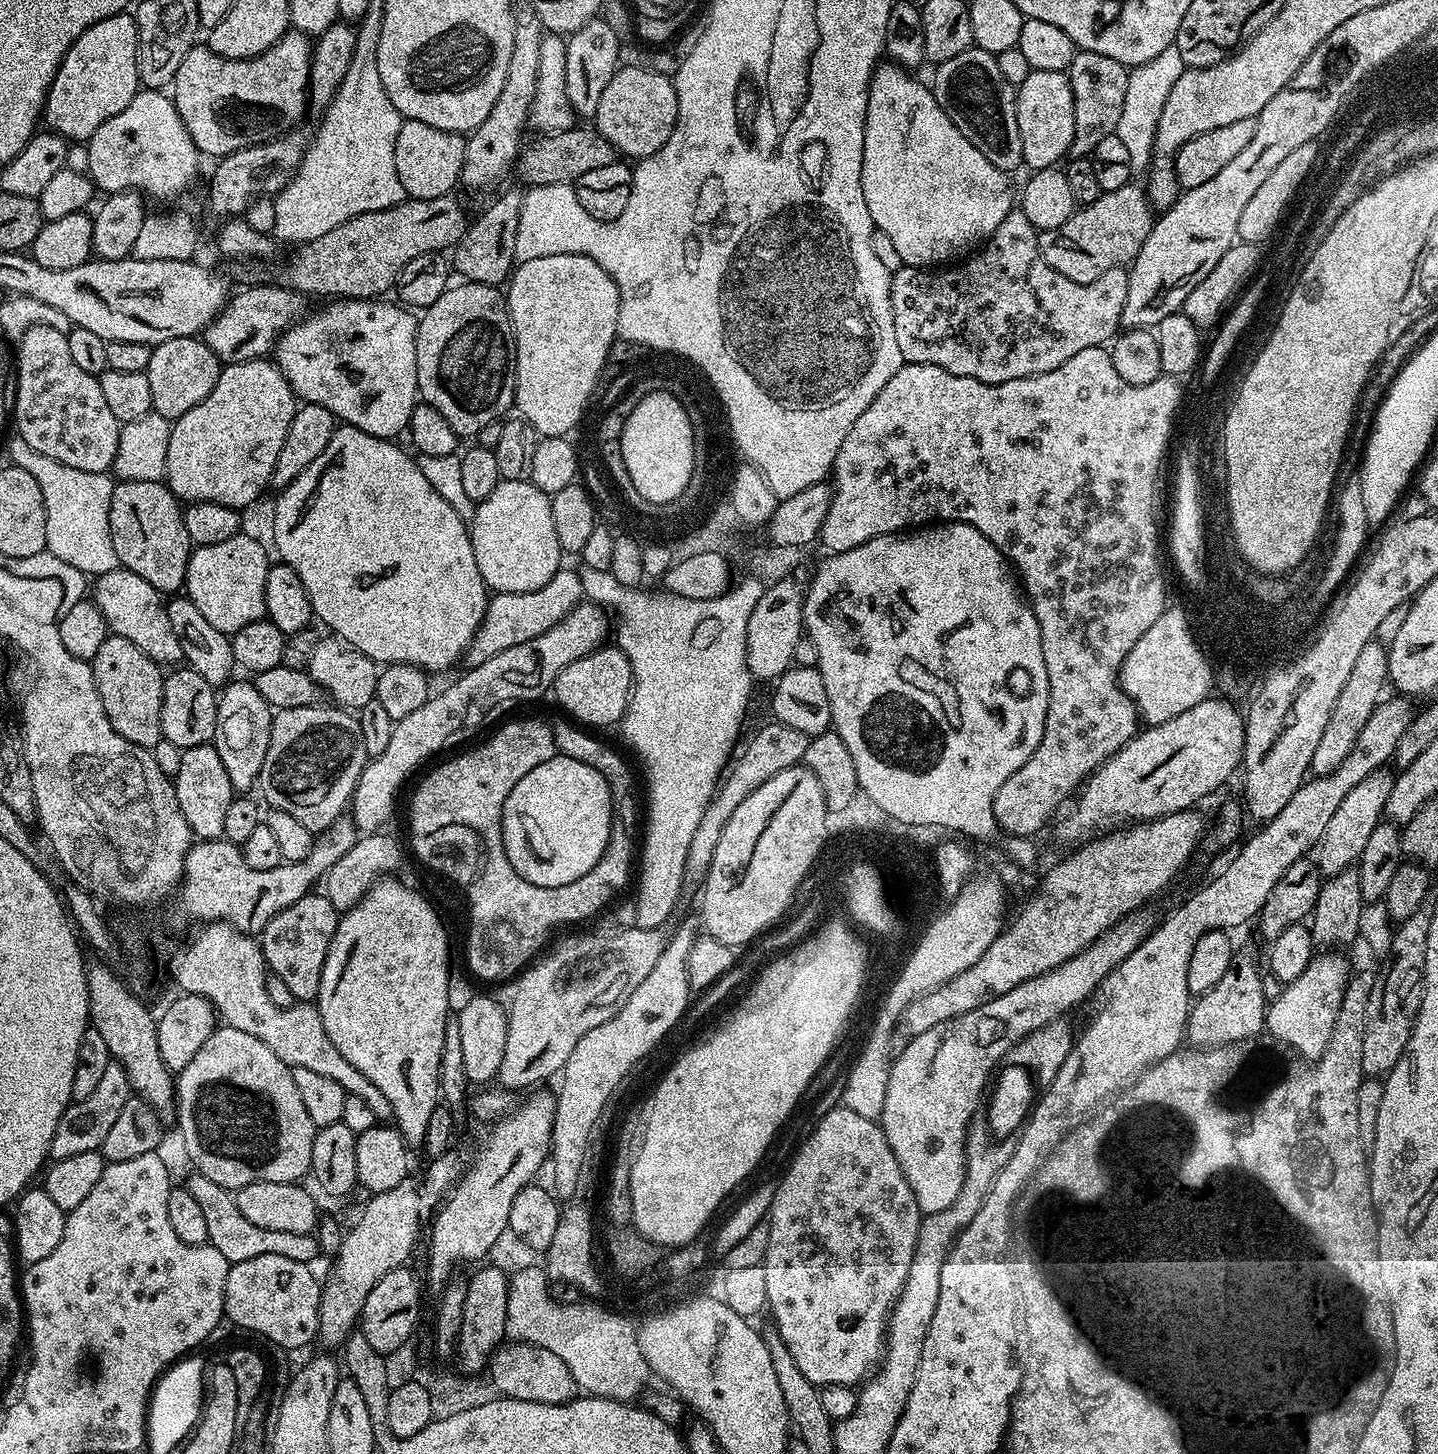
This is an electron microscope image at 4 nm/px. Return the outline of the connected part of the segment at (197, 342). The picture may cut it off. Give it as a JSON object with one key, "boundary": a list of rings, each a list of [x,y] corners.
{"boundary":[[[183,336],[155,345],[147,371],[152,411],[162,414],[171,422],[186,414],[186,410],[194,410],[194,406],[198,406],[198,402],[202,402],[202,398],[214,390],[214,382],[218,382],[221,367],[220,359],[202,338]]]}

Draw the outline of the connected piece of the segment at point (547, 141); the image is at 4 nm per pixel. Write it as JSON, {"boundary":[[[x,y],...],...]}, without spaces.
{"boundary":[[[573,126],[565,132],[541,135],[533,144],[525,143],[514,165],[515,175],[520,175],[528,186],[554,186],[555,184],[575,185],[582,174],[598,170],[602,166],[617,163],[618,153],[595,127]]]}

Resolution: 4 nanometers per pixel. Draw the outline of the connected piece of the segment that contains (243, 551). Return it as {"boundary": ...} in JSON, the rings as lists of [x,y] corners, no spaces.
{"boundary":[[[247,534],[226,538],[226,542],[214,542],[214,546],[193,547],[184,579],[186,595],[214,630],[237,632],[242,626],[250,626],[250,622],[265,619],[269,567],[267,550]]]}

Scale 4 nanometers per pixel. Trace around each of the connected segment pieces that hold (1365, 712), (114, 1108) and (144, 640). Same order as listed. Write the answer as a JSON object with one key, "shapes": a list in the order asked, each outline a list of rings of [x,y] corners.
{"shapes":[[[[1379,642],[1362,646],[1362,651],[1354,661],[1354,670],[1350,670],[1350,678],[1346,678],[1346,686],[1342,686],[1342,694],[1338,694],[1338,702],[1334,702],[1334,710],[1330,710],[1330,722],[1326,722],[1326,730],[1322,730],[1322,739],[1314,750],[1314,758],[1310,769],[1312,776],[1326,776],[1334,770],[1338,770],[1338,766],[1342,766],[1346,754],[1350,754],[1350,750],[1354,748],[1354,742],[1358,742],[1358,733],[1362,731],[1362,726],[1366,726],[1370,714],[1374,714],[1374,710],[1380,705],[1381,699],[1385,695],[1384,684],[1386,688],[1388,683],[1387,647]]],[[[119,1062],[106,1066],[106,1074],[102,1074],[102,1082],[94,1089],[90,1098],[82,1098],[68,1105],[58,1122],[58,1130],[54,1130],[54,1138],[50,1142],[49,1157],[53,1161],[70,1158],[73,1154],[86,1154],[100,1149],[107,1132],[112,1129],[122,1106],[133,1099],[134,1093],[126,1078],[126,1070]]],[[[123,566],[115,568],[95,577],[90,588],[90,599],[98,606],[98,610],[102,610],[102,618],[106,618],[111,635],[126,638],[126,642],[134,642],[142,654],[161,666],[172,666],[184,660],[180,639],[170,626],[168,610],[162,603],[161,593],[150,586],[146,578],[138,578],[138,574]]]]}

